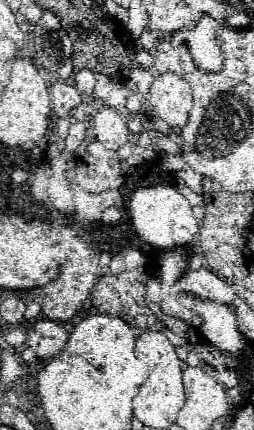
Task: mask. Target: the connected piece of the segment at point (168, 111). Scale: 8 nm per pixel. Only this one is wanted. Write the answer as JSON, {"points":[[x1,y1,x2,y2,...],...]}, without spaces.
{"points":[[170,73,156,75,148,91,148,101,154,113,172,127,182,127,186,123,186,113,194,105,190,83]]}

